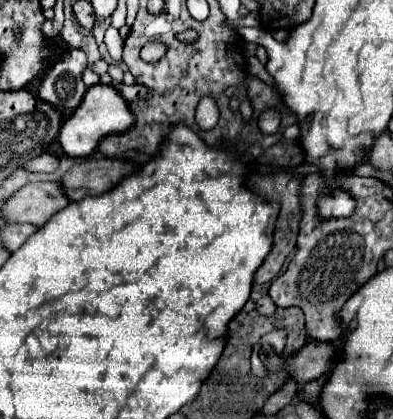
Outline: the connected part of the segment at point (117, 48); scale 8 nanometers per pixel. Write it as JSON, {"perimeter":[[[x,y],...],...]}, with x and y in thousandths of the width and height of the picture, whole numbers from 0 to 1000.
{"perimeter":[[[280,62],[270,72],[270,86],[265,86],[265,105],[270,105],[270,115],[275,115],[275,124],[290,141],[290,148],[310,148],[316,100],[305,95],[305,81],[300,81],[298,69]]]}

